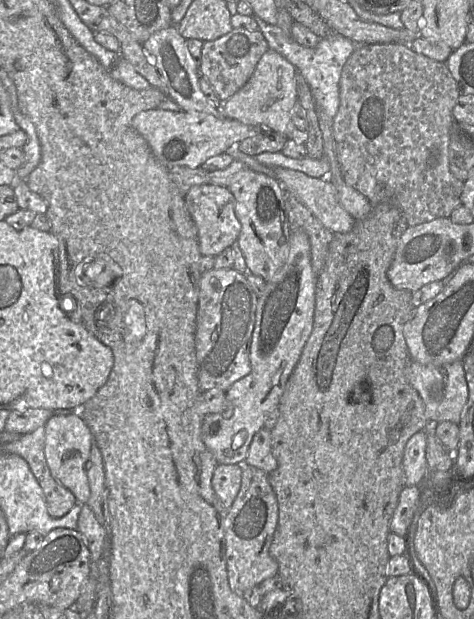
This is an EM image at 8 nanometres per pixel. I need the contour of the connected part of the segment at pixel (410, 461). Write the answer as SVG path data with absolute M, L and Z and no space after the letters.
M425 431L415 433L407 441L402 461L406 486L424 484L427 478L426 447Z

